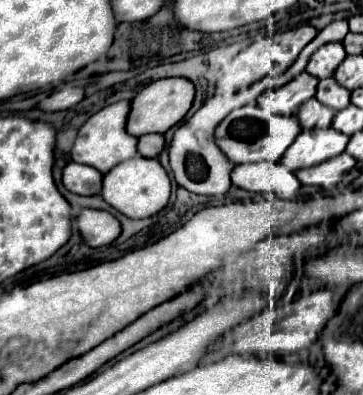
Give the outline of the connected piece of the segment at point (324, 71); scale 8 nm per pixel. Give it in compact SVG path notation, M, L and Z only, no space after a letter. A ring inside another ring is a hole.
M342 42L324 44L324 46L320 46L320 48L312 54L306 70L308 70L312 76L320 78L320 80L322 80L322 78L330 78L344 58L346 58L346 50L344 50L344 44L342 44Z

